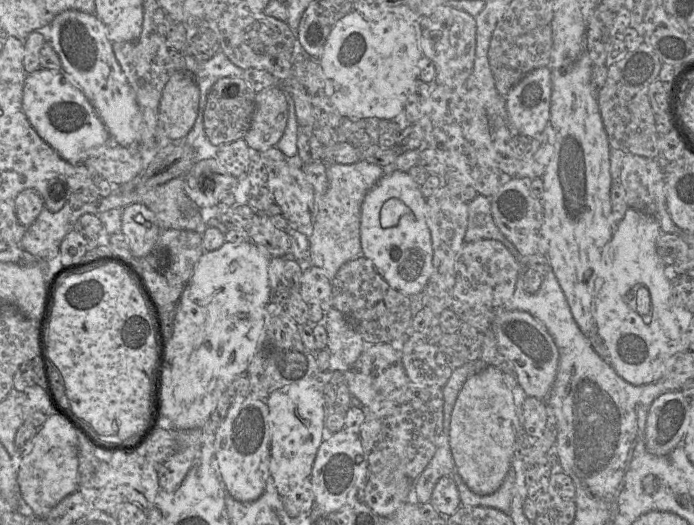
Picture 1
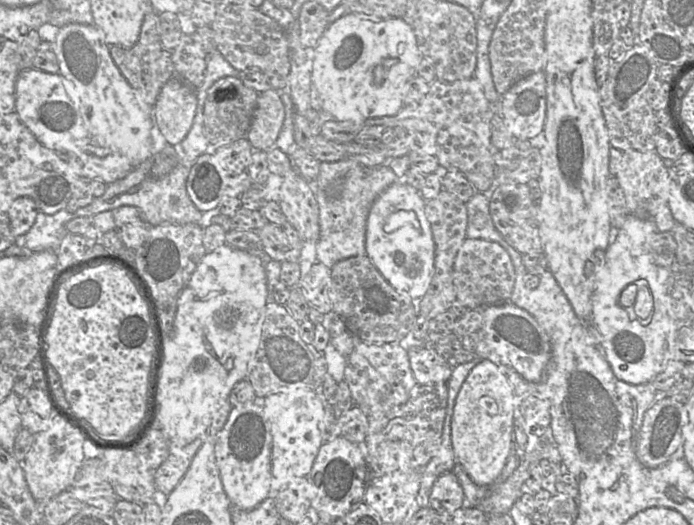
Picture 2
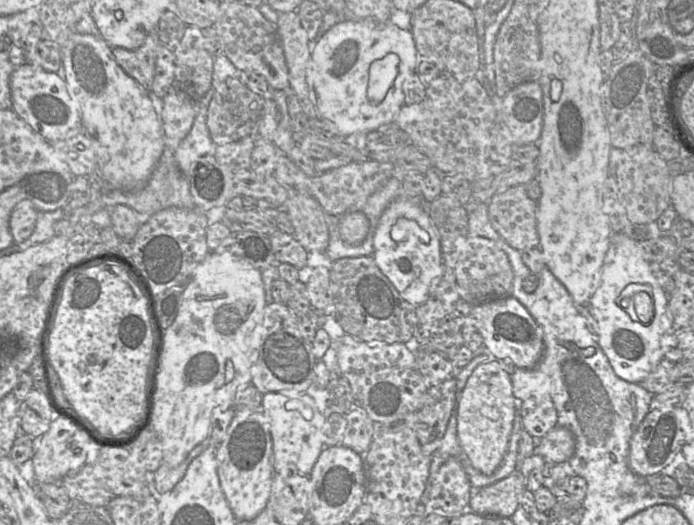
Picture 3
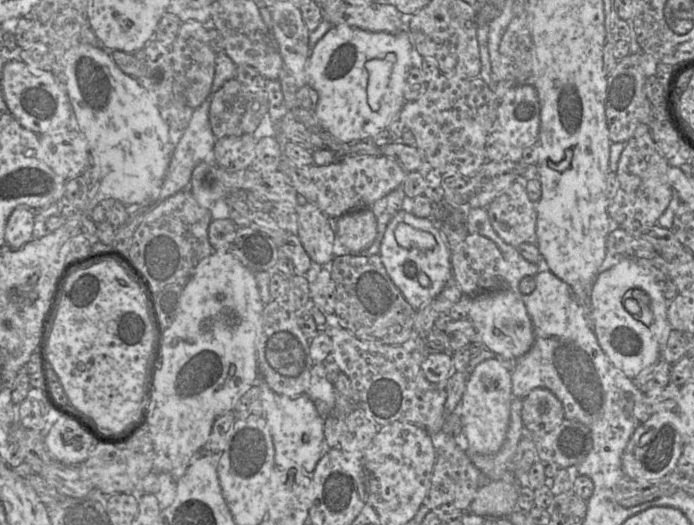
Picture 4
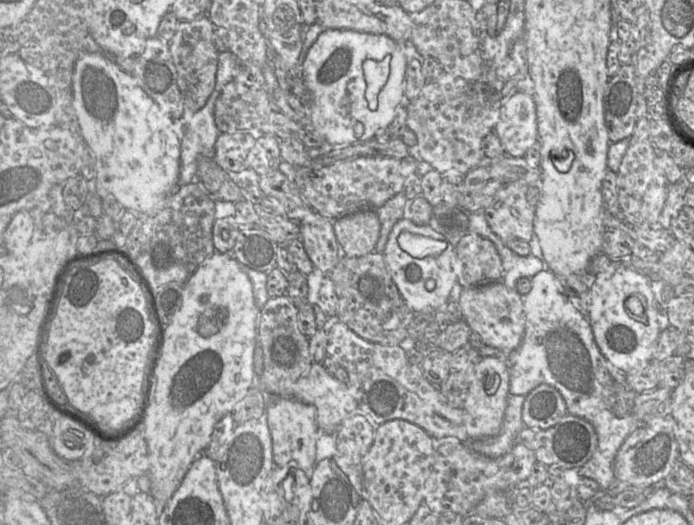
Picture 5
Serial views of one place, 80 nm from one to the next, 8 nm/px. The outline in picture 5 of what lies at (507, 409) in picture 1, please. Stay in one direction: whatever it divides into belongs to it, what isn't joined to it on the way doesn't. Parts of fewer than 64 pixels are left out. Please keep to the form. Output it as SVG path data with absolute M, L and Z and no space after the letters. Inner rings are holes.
M498 357L480 358L462 407L472 417L470 438L491 437L499 432L510 395L509 379L509 369Z

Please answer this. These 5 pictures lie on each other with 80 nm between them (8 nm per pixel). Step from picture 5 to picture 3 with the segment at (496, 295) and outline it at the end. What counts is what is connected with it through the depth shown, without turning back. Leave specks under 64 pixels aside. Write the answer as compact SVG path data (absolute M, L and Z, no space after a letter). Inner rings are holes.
M513 296L473 305L471 316L475 319L477 331L488 353L525 369L534 368L542 358L542 330L525 306Z

